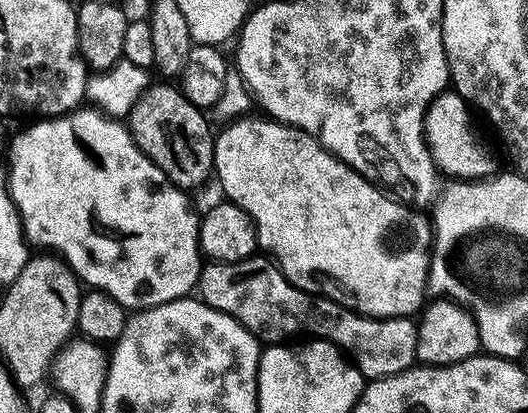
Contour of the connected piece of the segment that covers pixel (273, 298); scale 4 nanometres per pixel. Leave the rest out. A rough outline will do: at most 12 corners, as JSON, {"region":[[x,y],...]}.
{"region":[[264,255],[200,270],[199,300],[265,346],[329,341],[369,382],[417,364],[411,317],[366,317]]}

